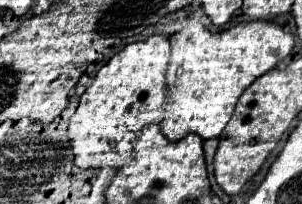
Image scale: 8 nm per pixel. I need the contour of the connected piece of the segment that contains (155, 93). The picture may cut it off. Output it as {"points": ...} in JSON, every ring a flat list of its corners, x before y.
{"points":[[149,36,143,42,125,46,97,72,67,128,67,140,79,168,121,168,133,158,133,144,139,132,149,124,159,124,163,118,161,106,165,102,169,56,169,40,165,36]]}

